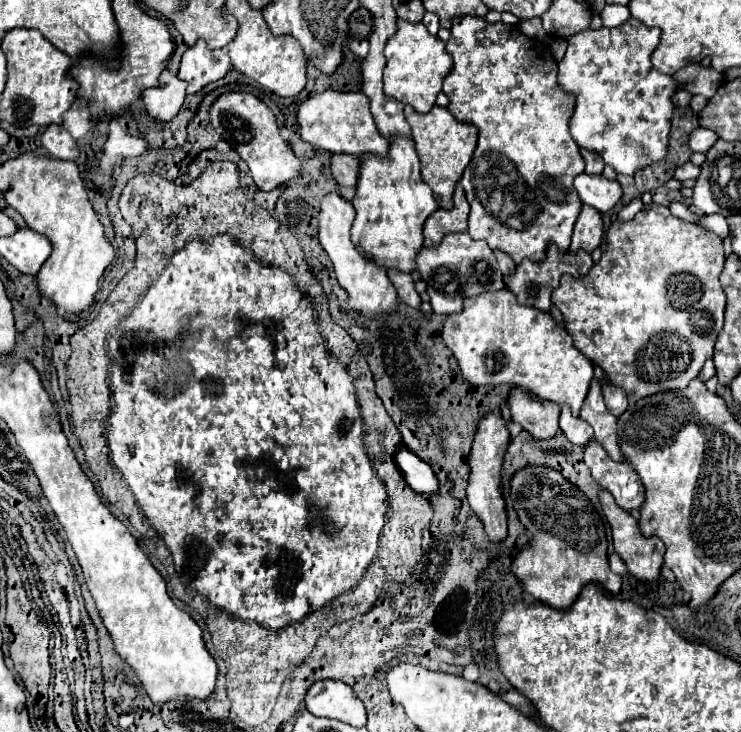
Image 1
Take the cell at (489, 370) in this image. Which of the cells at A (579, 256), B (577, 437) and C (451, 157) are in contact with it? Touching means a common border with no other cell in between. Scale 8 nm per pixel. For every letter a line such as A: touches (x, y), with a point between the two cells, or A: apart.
A: touches (524, 305)
B: touches (570, 409)
C: apart

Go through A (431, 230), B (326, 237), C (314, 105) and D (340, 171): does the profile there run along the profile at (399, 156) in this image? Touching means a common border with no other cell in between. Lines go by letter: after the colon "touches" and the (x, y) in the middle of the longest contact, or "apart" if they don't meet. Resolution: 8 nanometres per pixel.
A: touches (424, 223)
B: touches (355, 245)
C: touches (378, 154)
D: touches (357, 172)

